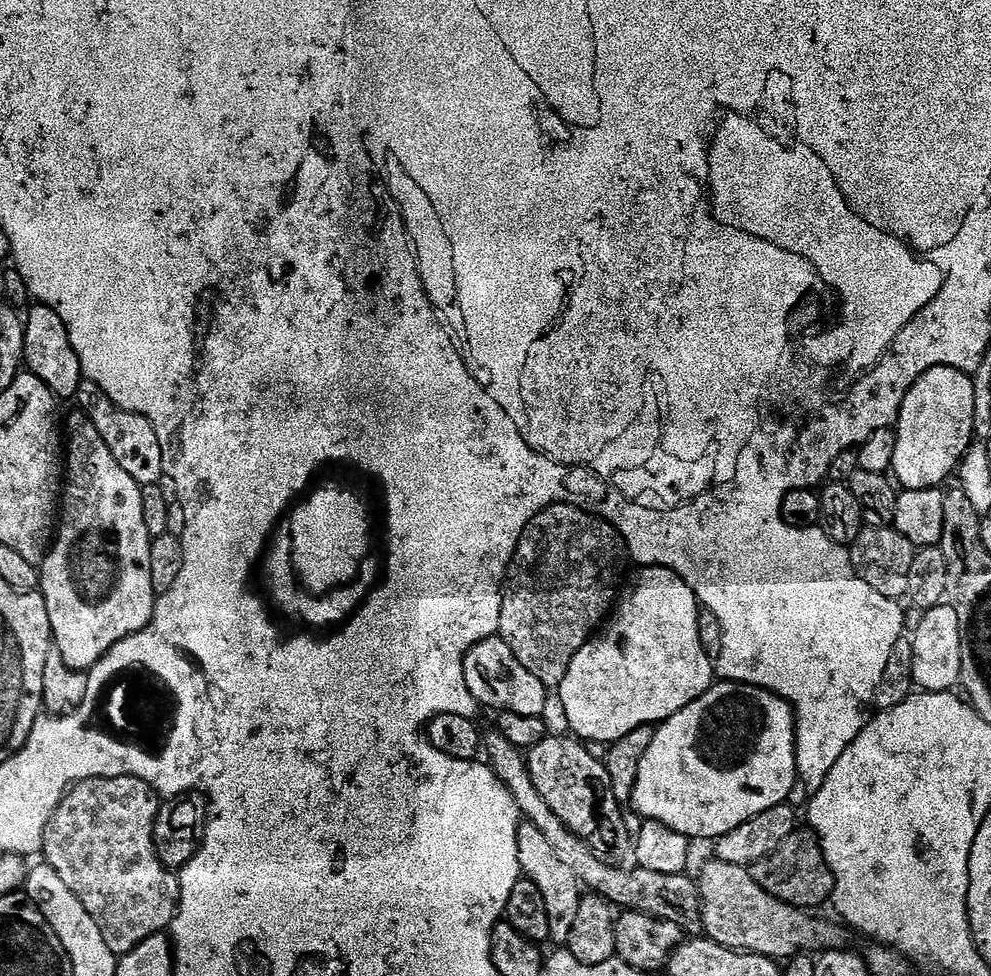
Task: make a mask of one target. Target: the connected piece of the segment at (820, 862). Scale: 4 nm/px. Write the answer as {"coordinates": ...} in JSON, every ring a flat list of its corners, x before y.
{"coordinates":[[797,830,777,846,769,856,764,856,750,866,752,880,774,898,801,910,813,910,819,904,829,903,834,890,834,874,822,854,820,840,811,830]]}

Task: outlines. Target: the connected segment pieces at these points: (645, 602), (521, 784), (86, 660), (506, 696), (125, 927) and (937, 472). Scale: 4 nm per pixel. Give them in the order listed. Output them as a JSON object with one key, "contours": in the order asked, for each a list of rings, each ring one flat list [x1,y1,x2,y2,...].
{"contours":[[[644,566,639,569,636,580,640,584,636,584,628,593,621,595,615,601,614,611,607,617,606,623,584,643,578,650,578,654,574,654,574,658,570,662,570,666,566,670,566,678,562,678,558,689,560,695,560,704,564,707,564,716,568,719,568,724,573,728,575,735,581,741,589,742,593,740,596,744,609,746,616,740,622,738,623,735,629,734,636,727,643,724,659,726,665,720,669,720,674,714,678,714,678,710,682,710,686,706,690,706,690,702,694,702,700,697,706,689,711,688,714,683,714,661,710,659,702,650,702,642,698,642,698,614,702,611,694,590,690,590,690,586,686,586,686,582,678,574,674,574,674,570,669,568,657,568,655,566]],[[495,730,489,731,482,740,482,752,486,757,487,763,495,772,497,779,508,788,509,795,516,803,516,809,519,810,521,817,527,823,538,826,542,830,542,835,546,837,546,842,554,846,554,854,558,854,560,859,568,869,570,869,574,878,595,895,603,897,610,904,622,910,644,912,648,916,656,917,666,922,674,922,685,933,692,932,701,927,700,922,700,889,697,881,688,877,688,874,654,874,654,870,646,870,639,866,617,866,608,864,585,841,578,838,567,826,560,821,558,814,546,806,542,794,534,786,534,782,528,773,528,761,525,753,521,749,510,746,502,734]],[[79,410,73,412,73,416,69,420,67,417,66,420,66,487,62,492,62,515,59,517,56,535,48,550,48,556,44,559,43,564,39,565,40,587,38,590,44,595,46,610,50,614,55,651,62,654,62,662,66,662,66,666,79,672,88,672,115,644,122,642,122,638,148,627,149,622,152,621,158,597,154,590,154,582,150,582,152,537,149,536,146,522,142,518,141,485,137,484,134,478,130,478,130,474,126,474,126,470,122,470,122,466,118,466,114,454,110,454,110,446,106,446,106,442,102,442,102,434,98,434,98,430,94,430,94,422,90,422,90,418]],[[499,635,487,636,478,642,464,656,463,660,464,682,470,694,475,698,477,705,484,704,496,712,509,712,510,714,526,714,527,716,544,716,544,707,548,704,549,689,545,688,501,640]],[[119,776,118,778,81,780,73,784,64,793,64,799,60,801,60,805,52,812,50,822,44,831,43,863,49,864,54,870,58,870,58,874,62,877,62,882,66,882,66,886,70,886,70,890,74,890,78,902,82,902,82,906,86,906,90,918,94,918,94,922,98,922,98,930,102,930,102,938,106,938,106,946,110,946,110,950,117,958,125,956,130,950,134,950,134,946,138,946,146,938,159,936,165,930,171,929,172,920,176,917,177,910,180,909,179,875,160,861,154,846,154,822,161,803,161,797,150,785,142,782,142,778]],[[934,366,910,386,894,425,896,445,891,475,901,489,940,488,943,480,959,469,974,444,975,385,967,372]]]}

